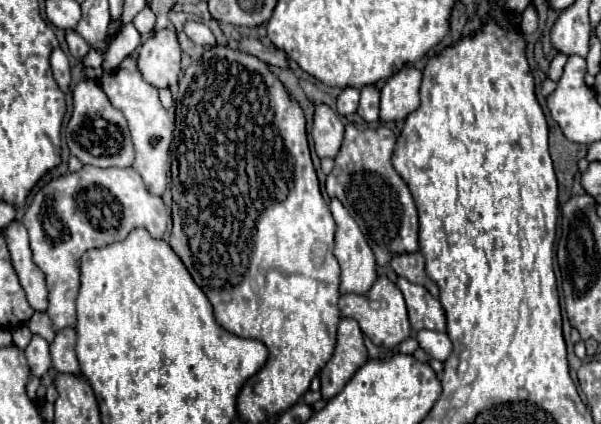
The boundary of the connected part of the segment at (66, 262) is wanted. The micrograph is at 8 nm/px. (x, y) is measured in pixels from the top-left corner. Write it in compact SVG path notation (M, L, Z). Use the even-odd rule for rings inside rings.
M84 166L80 172L72 172L66 176L60 176L52 182L48 182L44 188L34 194L32 204L26 210L24 226L30 232L30 248L34 252L36 266L46 274L46 286L48 286L48 316L52 320L54 332L62 328L74 328L76 326L76 296L80 290L80 258L86 250L92 248L104 248L108 244L124 240L134 228L146 228L152 238L164 238L168 224L168 212L162 202L162 198L152 196L146 188L138 172L134 168L94 168Z

